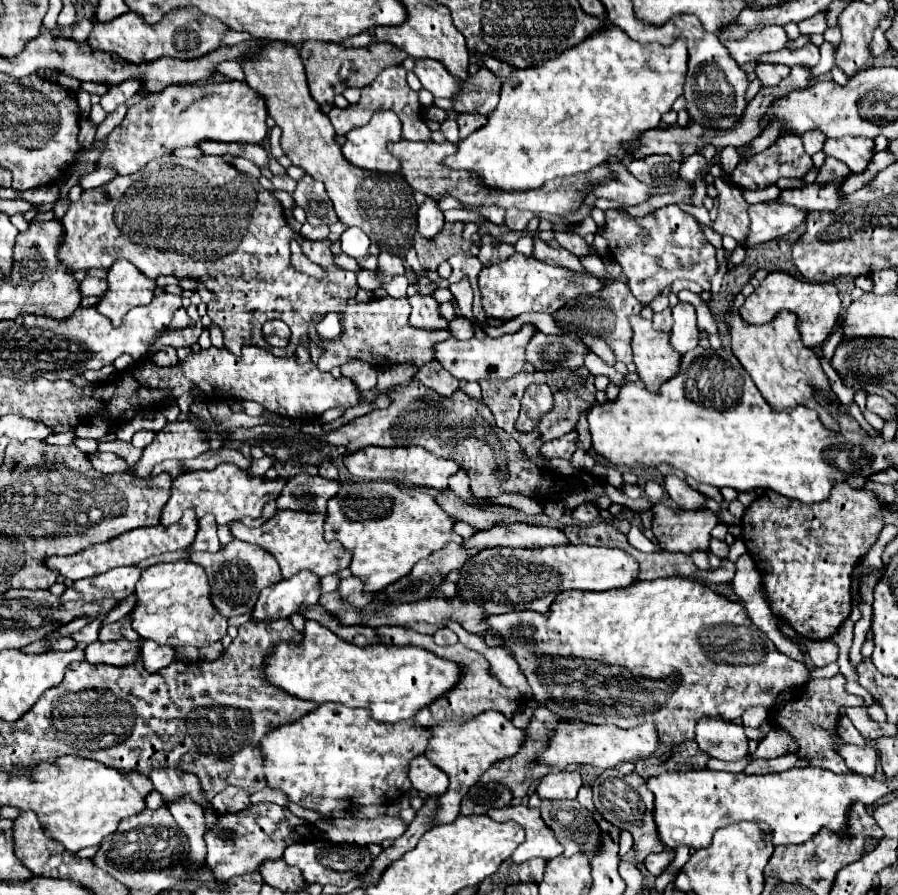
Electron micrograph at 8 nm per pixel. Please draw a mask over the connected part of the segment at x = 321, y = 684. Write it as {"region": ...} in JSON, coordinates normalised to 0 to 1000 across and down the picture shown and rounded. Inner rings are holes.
{"region":[[[350,693],[339,697],[334,711],[334,717],[312,717],[296,728],[290,749],[298,764],[350,787],[379,784],[385,789],[410,791],[421,807],[459,802],[465,791],[477,789],[481,782],[497,775],[512,755],[510,742],[492,737],[465,722],[412,720],[399,724]]]}

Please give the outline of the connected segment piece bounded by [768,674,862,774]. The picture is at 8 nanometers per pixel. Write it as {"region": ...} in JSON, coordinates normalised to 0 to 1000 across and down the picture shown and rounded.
{"region":[[[931,753],[929,758],[904,758],[902,766],[895,766],[895,771],[886,778],[882,778],[878,784],[866,789],[864,793],[857,793],[855,807],[862,813],[869,813],[878,818],[889,829],[886,845],[893,849],[900,849],[902,856],[918,856],[927,863],[940,863],[947,865],[949,860],[935,849],[935,842],[931,840],[929,831],[938,831],[940,827],[931,820],[931,809],[935,802],[935,791],[940,787],[960,787],[960,780],[949,778],[940,771],[940,755]]]}

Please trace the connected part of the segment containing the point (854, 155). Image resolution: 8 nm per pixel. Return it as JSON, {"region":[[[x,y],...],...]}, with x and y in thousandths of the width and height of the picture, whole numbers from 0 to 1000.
{"region":[[[942,152],[935,156],[920,156],[915,170],[920,174],[929,174],[938,179],[953,194],[953,192],[962,192],[962,188],[971,179],[971,165],[973,165],[973,159],[969,154]]]}

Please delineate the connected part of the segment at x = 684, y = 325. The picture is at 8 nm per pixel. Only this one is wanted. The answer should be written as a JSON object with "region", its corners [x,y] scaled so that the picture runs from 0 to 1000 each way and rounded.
{"region":[[[755,337],[748,344],[748,371],[746,384],[753,393],[762,396],[777,387],[777,364],[775,364],[775,346],[766,337]]]}

